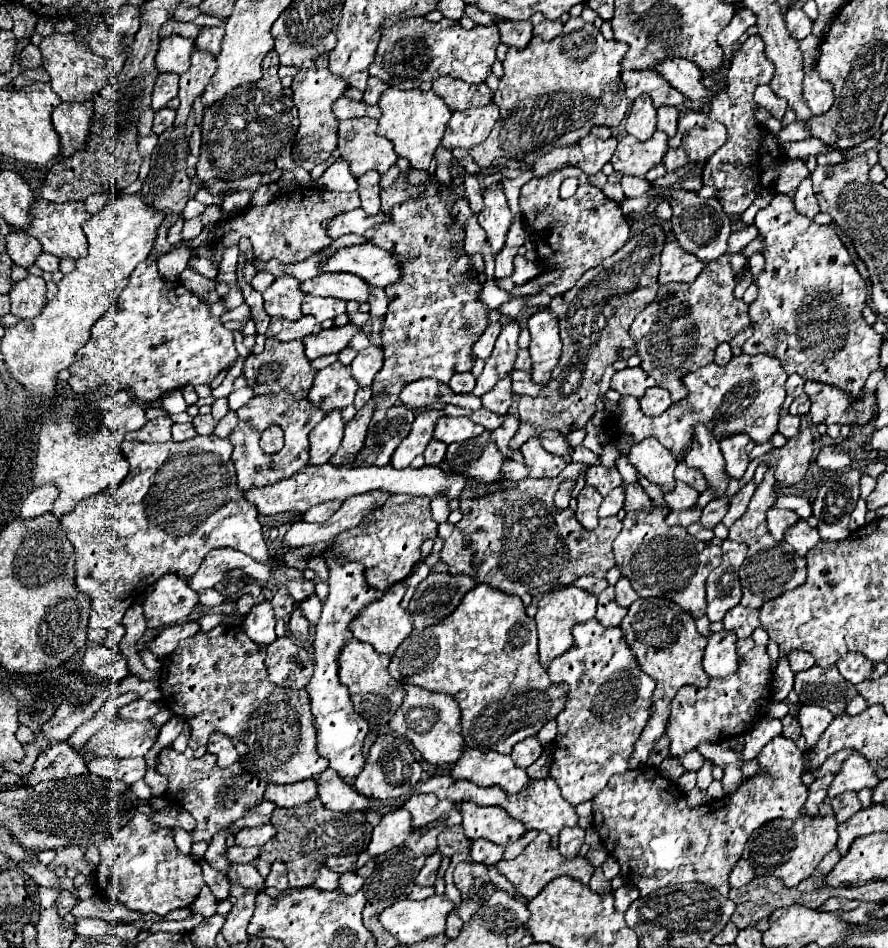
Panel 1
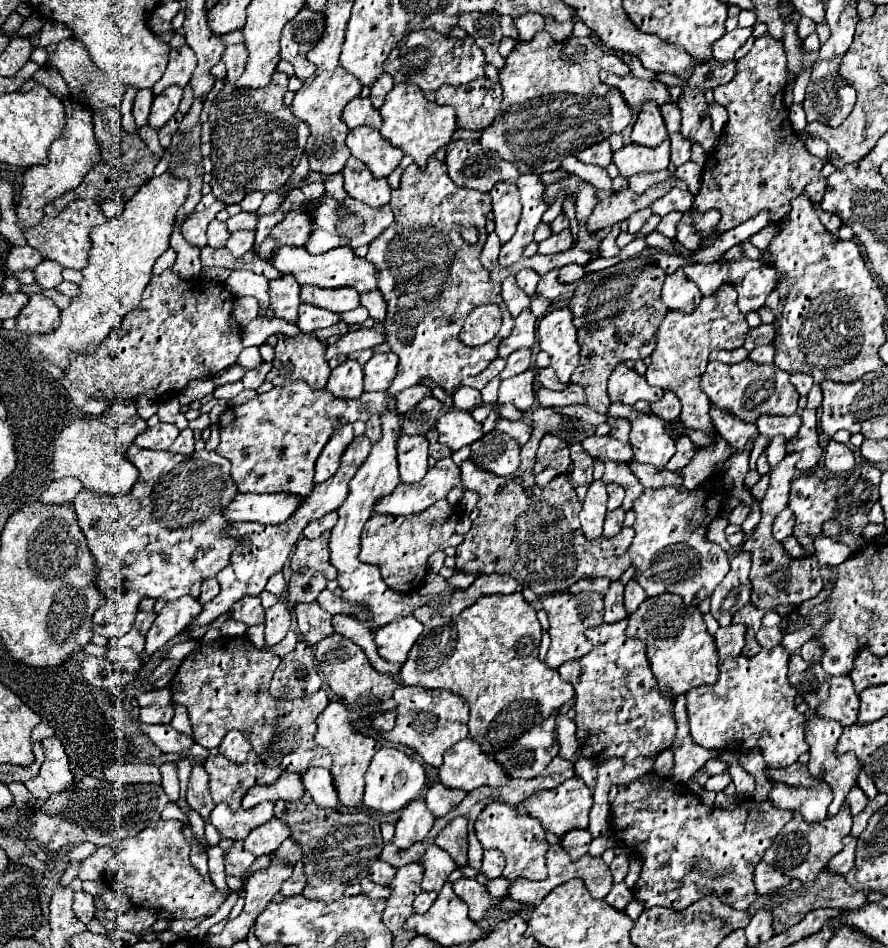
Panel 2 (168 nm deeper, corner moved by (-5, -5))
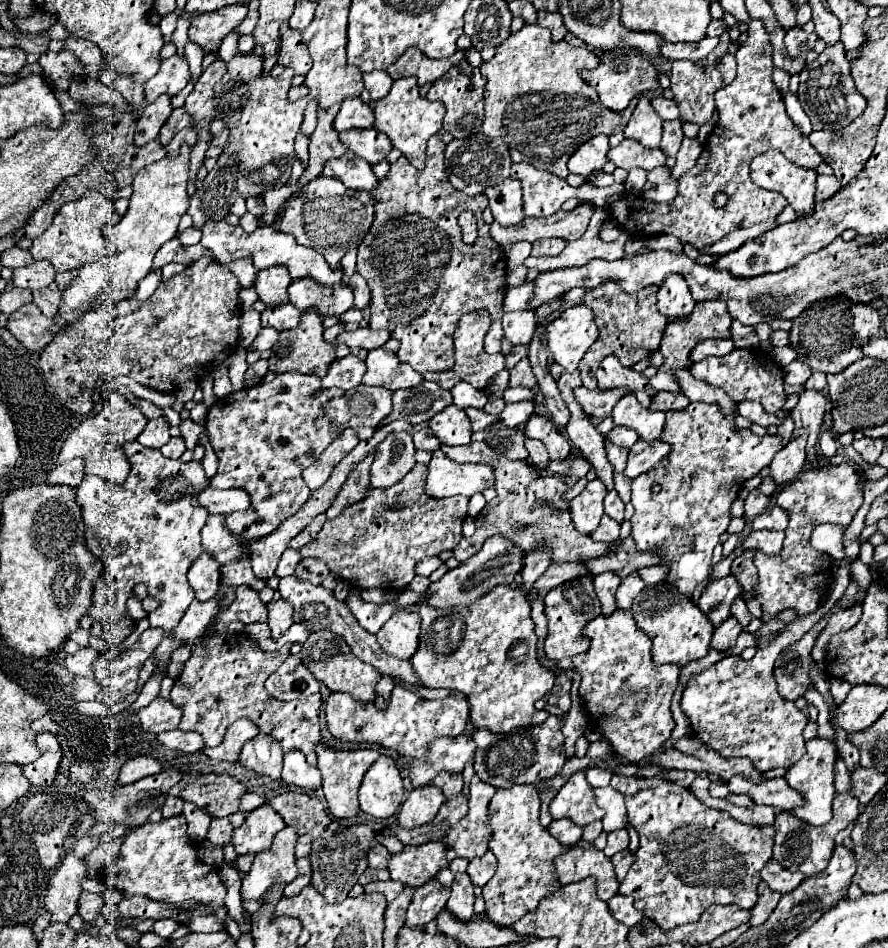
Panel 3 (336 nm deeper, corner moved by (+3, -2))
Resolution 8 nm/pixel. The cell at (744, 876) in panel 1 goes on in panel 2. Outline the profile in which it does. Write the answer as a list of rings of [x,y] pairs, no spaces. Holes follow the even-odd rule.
[[[764,861],[756,865],[754,885],[756,885],[758,895],[766,895],[766,893],[778,891],[778,889],[782,889],[784,885],[788,885],[788,881],[792,881],[792,879],[790,879],[788,875],[784,875],[782,871],[774,869],[772,865],[768,865],[768,863],[764,863]]]

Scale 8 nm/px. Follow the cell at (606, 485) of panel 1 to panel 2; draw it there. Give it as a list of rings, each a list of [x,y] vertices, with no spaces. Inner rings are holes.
[[[610,483],[608,485],[608,511],[622,507],[622,499],[624,499],[624,489],[616,483]]]

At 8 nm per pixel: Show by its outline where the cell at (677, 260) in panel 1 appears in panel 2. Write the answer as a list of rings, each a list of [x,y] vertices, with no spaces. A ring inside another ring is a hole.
[[[678,269],[678,273],[668,275],[664,289],[662,289],[662,301],[670,311],[680,313],[692,313],[696,305],[700,303],[702,293],[694,281],[690,281],[684,271]]]

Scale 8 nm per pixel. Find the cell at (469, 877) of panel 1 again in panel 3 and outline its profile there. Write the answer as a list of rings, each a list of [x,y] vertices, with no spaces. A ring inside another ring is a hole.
[[[464,872],[464,874],[456,874],[454,876],[454,882],[452,882],[452,888],[450,888],[450,898],[448,898],[448,904],[446,908],[458,918],[458,920],[470,920],[474,916],[474,886],[472,886],[472,880],[470,876]]]

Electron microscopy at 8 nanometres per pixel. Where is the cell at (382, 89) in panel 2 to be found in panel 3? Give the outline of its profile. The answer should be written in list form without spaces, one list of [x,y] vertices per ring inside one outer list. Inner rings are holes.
[[[374,70],[374,72],[364,74],[364,86],[370,92],[372,102],[376,102],[388,94],[392,86],[392,78],[384,70]]]

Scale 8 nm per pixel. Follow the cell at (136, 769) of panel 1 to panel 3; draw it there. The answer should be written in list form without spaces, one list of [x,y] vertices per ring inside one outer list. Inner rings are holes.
[[[138,756],[138,758],[128,760],[128,762],[120,768],[120,778],[118,778],[118,782],[120,782],[120,784],[132,784],[132,782],[142,780],[142,778],[146,778],[146,776],[158,774],[160,770],[162,770],[162,766],[160,766],[158,760],[148,758],[148,756]]]

